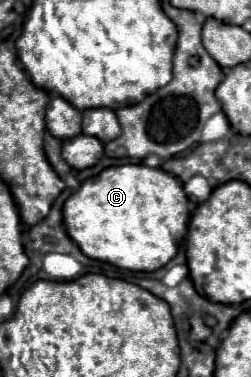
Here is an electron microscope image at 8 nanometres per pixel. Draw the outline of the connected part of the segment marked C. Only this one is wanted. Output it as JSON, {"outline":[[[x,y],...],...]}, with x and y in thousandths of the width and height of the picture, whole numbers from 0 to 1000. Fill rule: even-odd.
{"outline":[[[570,432],[426,443],[375,469],[363,480],[339,480],[315,507],[299,507],[251,544],[251,592],[275,629],[323,655],[347,682],[426,692],[482,714],[618,719],[665,703],[705,676],[753,586],[745,517],[713,475],[657,459],[649,448],[610,448]]]}

